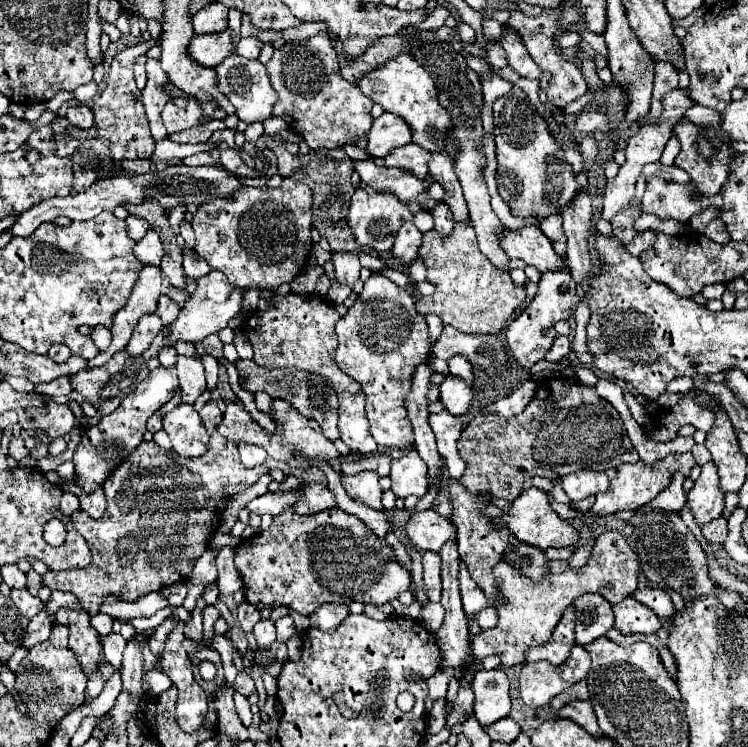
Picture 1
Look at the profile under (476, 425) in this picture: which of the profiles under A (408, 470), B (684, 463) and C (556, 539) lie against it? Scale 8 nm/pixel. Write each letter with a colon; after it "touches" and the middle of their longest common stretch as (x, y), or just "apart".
A: apart
B: touches (628, 462)
C: touches (516, 497)

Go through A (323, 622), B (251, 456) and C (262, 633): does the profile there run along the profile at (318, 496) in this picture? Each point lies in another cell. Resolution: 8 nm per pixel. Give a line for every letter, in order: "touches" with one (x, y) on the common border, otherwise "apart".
A: apart
B: apart
C: apart

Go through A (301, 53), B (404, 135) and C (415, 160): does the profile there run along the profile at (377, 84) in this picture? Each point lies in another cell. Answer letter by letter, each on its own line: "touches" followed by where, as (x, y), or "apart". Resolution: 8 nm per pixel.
A: touches (364, 93)
B: touches (404, 120)
C: touches (420, 146)

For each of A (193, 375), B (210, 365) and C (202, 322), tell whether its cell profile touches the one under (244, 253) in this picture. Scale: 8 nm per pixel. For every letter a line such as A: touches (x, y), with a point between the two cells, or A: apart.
A: apart
B: apart
C: touches (227, 279)

